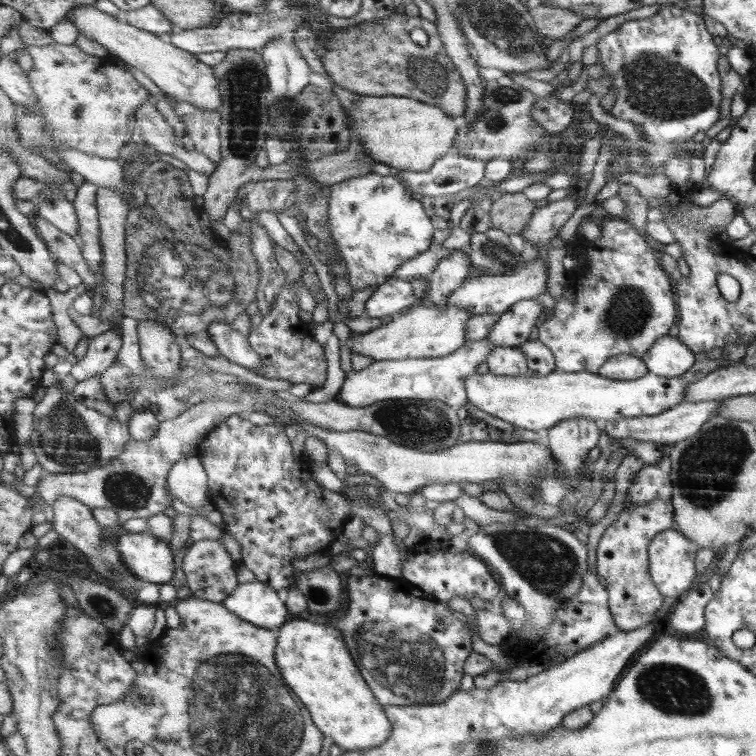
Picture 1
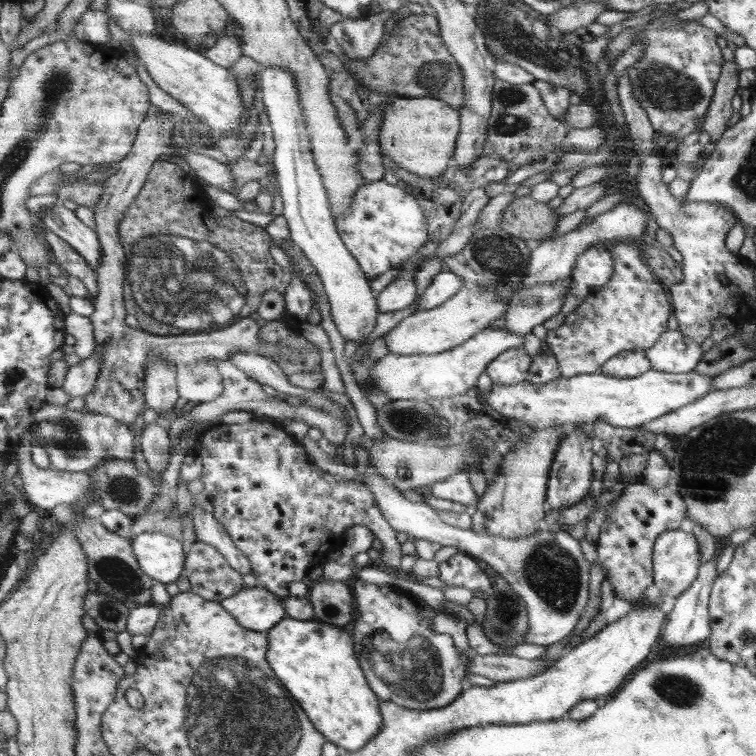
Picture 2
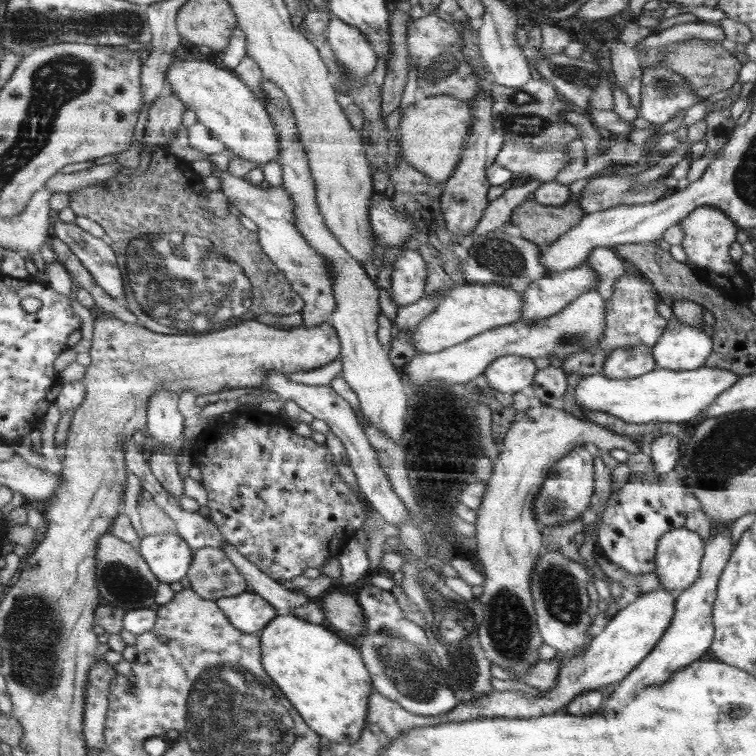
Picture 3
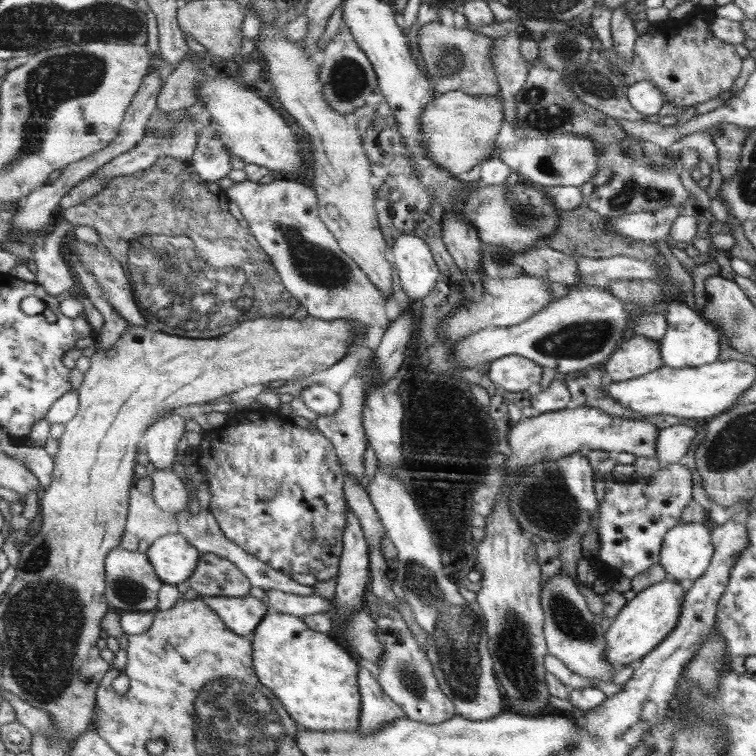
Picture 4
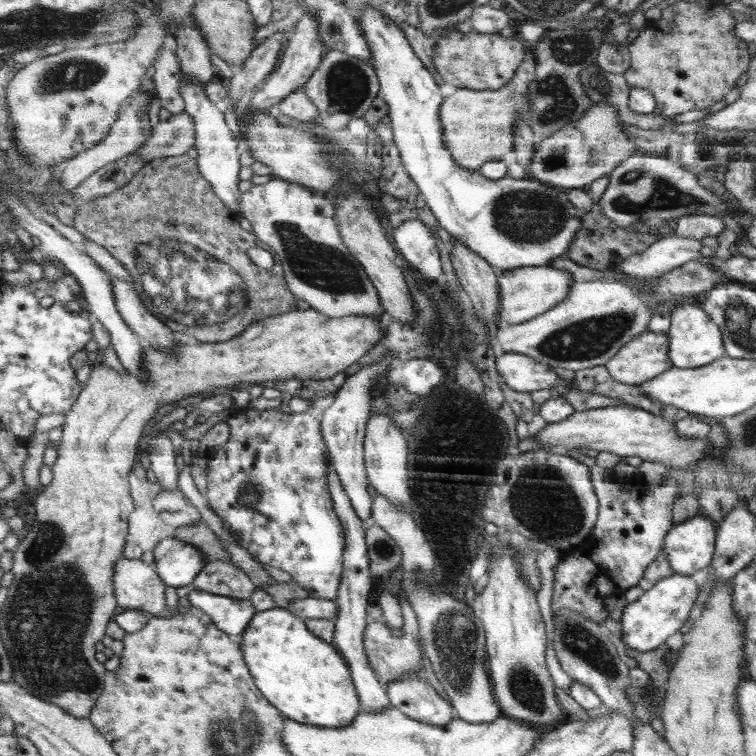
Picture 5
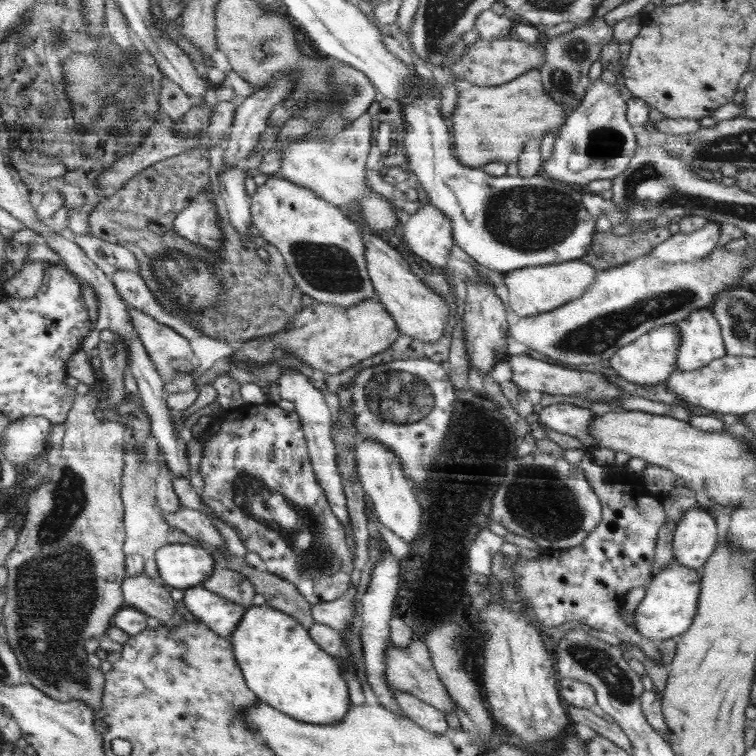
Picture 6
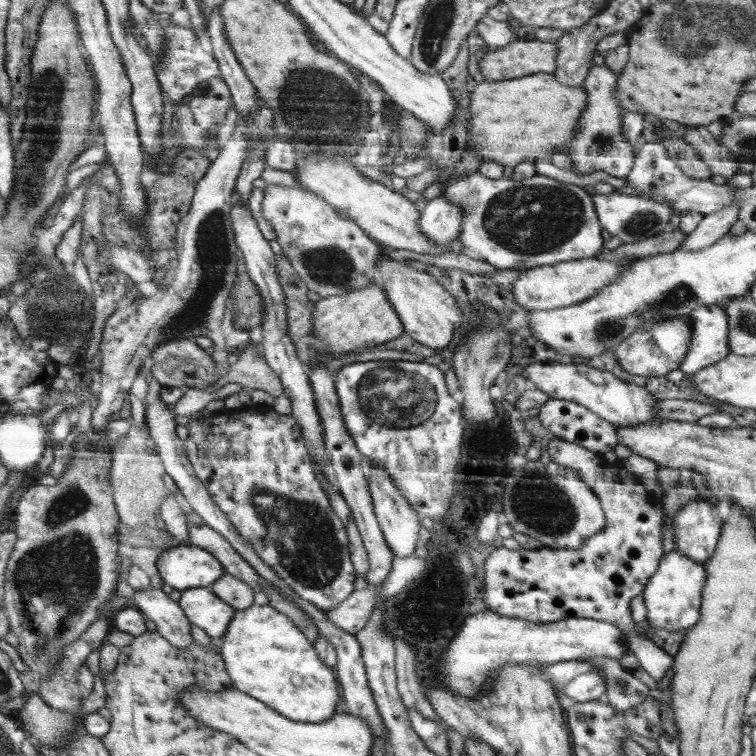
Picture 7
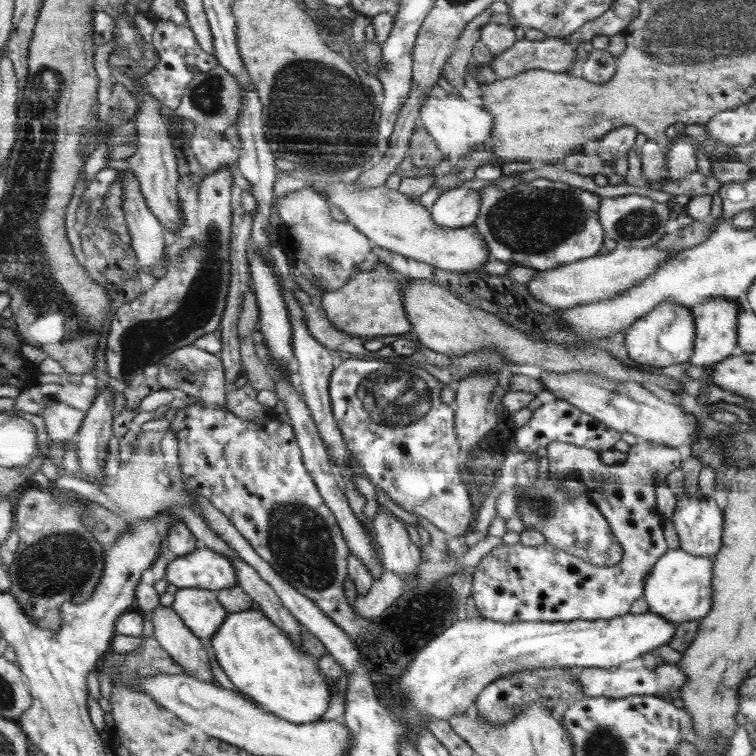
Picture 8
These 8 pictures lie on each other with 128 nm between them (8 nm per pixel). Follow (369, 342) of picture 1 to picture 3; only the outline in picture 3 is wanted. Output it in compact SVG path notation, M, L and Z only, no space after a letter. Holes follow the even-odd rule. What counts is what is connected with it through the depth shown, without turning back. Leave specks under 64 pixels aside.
M464 284L460 288L453 288L447 296L442 298L432 314L429 314L416 328L407 334L410 341L420 353L437 353L484 333L486 330L512 324L522 315L522 291L509 286Z

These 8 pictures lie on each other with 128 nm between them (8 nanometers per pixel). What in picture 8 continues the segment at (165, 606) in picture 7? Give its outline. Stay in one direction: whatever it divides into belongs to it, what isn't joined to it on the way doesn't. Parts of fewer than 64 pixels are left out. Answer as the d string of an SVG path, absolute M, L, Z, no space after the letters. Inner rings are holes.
M160 606L154 610L149 619L155 625L155 638L188 676L218 684L210 669L210 656L204 641L197 638L177 615L171 607Z

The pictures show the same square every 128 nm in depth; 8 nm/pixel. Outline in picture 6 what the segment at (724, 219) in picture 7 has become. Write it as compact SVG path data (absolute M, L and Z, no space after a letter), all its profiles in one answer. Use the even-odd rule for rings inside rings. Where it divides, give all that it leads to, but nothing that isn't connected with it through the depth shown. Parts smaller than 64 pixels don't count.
M707 221L701 230L690 234L673 234L669 240L658 244L648 255L668 263L692 262L710 254L720 242L720 222Z

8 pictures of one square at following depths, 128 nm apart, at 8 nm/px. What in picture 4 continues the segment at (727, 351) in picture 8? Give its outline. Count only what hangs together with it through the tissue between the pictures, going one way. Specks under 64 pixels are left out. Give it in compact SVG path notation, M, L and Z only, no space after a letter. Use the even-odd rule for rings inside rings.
M670 301L667 306L666 318L669 321L669 330L665 336L660 338L661 358L665 366L674 369L685 369L710 365L717 362L721 356L721 334L718 328L700 318L694 310L690 309L684 302Z

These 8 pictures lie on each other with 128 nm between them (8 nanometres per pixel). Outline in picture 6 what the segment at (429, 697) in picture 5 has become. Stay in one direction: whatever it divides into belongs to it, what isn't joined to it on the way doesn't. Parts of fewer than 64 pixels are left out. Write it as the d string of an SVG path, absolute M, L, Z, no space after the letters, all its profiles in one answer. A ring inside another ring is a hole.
M394 690L397 703L401 706L402 712L414 720L418 726L432 732L432 734L444 734L448 726L446 726L446 718L442 716L442 711L436 710L430 704L421 702L413 695L406 692Z

